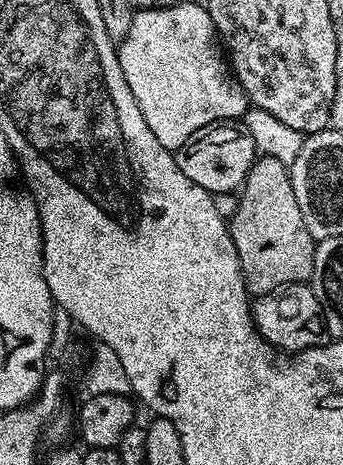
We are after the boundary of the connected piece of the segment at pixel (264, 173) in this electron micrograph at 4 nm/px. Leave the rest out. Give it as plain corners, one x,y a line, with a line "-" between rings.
273,156
256,157
247,173
247,181
238,191
239,203
235,206
235,215
230,215
229,229
231,239
237,248
237,260
241,264
243,283
248,295
262,296
274,294
282,286
297,286
311,281
313,260
317,239
305,228
305,216
297,205
297,196
293,196
293,184
288,163
275,160

